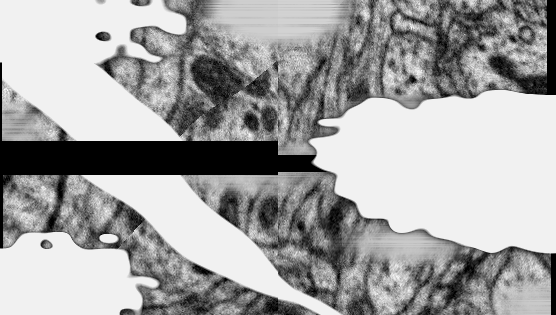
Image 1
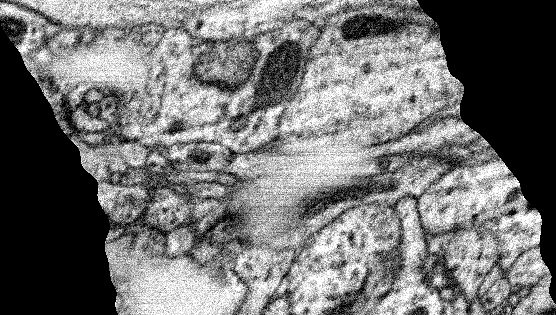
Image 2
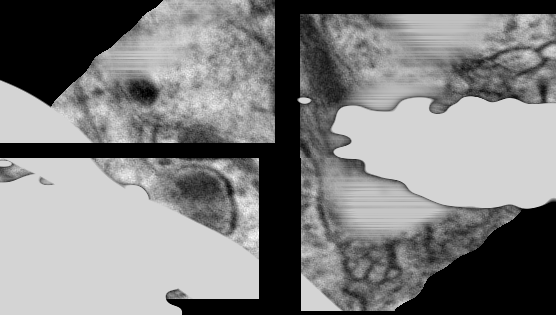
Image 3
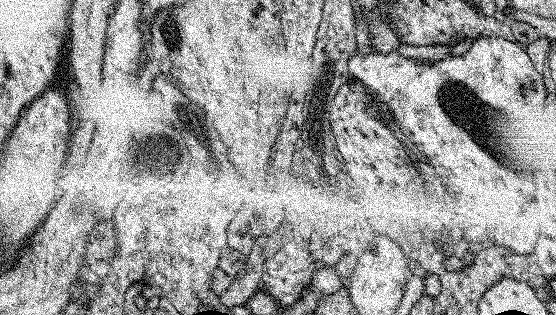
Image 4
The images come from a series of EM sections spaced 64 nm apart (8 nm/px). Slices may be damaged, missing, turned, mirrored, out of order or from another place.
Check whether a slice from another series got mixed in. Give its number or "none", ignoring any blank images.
none

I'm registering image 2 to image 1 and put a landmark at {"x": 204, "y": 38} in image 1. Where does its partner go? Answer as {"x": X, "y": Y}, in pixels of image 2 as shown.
{"x": 325, "y": 43}

